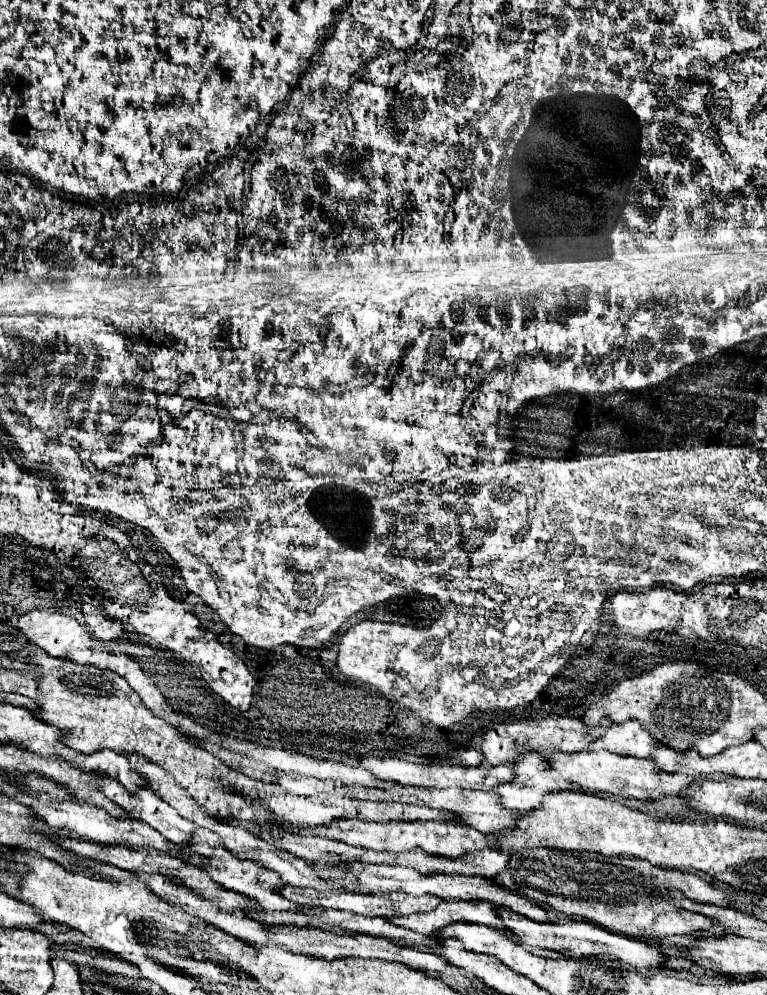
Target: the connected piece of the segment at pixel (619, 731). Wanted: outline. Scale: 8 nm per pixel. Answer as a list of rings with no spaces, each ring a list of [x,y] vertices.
[[[628,720],[622,724],[612,724],[604,736],[590,744],[588,750],[602,748],[620,756],[648,758],[650,752],[654,752],[658,746],[660,742],[654,740],[642,726],[638,726],[638,720]]]

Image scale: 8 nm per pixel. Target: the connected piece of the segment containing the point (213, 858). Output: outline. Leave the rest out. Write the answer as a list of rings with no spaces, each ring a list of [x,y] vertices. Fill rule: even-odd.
[[[194,826],[194,838],[190,842],[190,850],[192,854],[200,854],[204,856],[204,862],[202,862],[202,868],[208,872],[208,876],[224,890],[232,890],[232,892],[238,892],[238,894],[244,894],[252,900],[258,902],[260,908],[264,910],[292,910],[292,912],[298,912],[298,910],[306,910],[306,906],[298,906],[290,900],[286,900],[278,890],[282,888],[280,884],[280,876],[276,872],[270,872],[266,868],[260,868],[258,864],[254,864],[252,860],[240,860],[236,858],[232,852],[228,852],[224,846],[220,844],[212,844],[212,838],[216,838],[214,832],[210,832],[208,828],[202,828],[202,826]]]

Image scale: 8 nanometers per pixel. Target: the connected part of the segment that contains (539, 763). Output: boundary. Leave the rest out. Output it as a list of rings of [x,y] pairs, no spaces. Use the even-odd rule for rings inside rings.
[[[524,752],[516,762],[510,764],[514,778],[498,784],[492,792],[500,798],[500,804],[518,812],[530,812],[538,806],[538,800],[554,790],[554,778],[548,764],[536,752]]]

